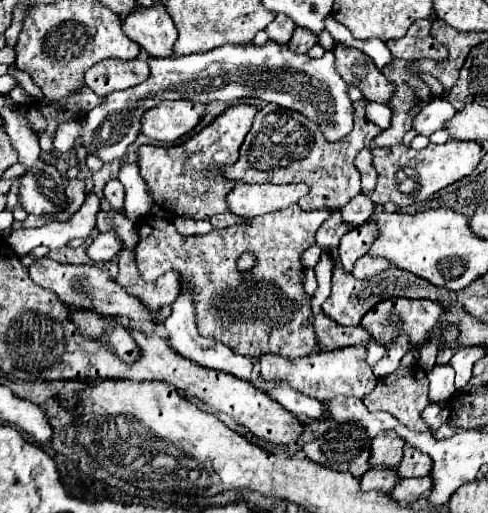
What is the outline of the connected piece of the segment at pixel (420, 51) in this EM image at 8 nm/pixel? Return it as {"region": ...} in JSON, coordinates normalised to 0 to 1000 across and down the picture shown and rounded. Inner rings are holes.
{"region":[[[859,37],[838,53],[830,72],[793,80],[801,107],[818,115],[887,115],[895,123],[916,119],[920,96],[879,68],[879,53],[883,37]]]}

